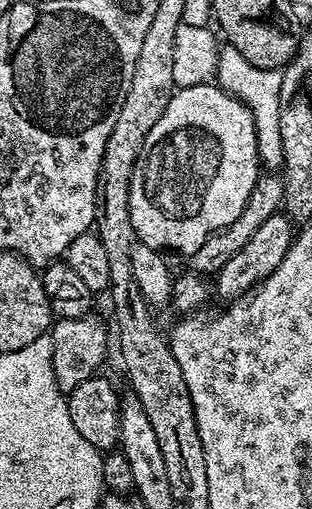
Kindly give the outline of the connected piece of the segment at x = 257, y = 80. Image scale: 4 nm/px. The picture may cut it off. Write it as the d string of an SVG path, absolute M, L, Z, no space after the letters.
M224 46L219 52L219 70L217 72L218 86L241 100L253 113L255 132L257 133L257 151L259 162L268 172L275 173L283 165L283 146L281 145L281 74L278 70L258 68L251 65L237 51Z

